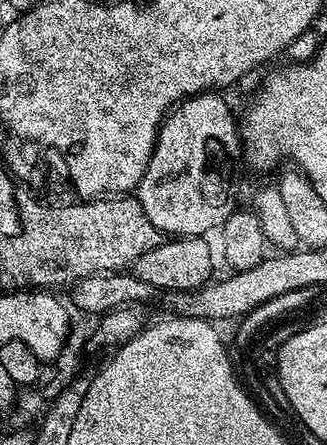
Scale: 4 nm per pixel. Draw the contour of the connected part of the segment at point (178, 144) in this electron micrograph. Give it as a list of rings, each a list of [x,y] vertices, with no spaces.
[[[217,91],[202,92],[198,96],[189,96],[182,103],[170,109],[162,128],[158,131],[158,141],[154,147],[152,158],[148,162],[148,170],[144,170],[144,178],[140,178],[136,189],[136,199],[144,206],[144,214],[152,221],[152,226],[167,237],[180,236],[205,237],[206,232],[217,229],[235,211],[234,204],[234,167],[244,156],[240,124],[236,112],[226,105],[225,95]]]

